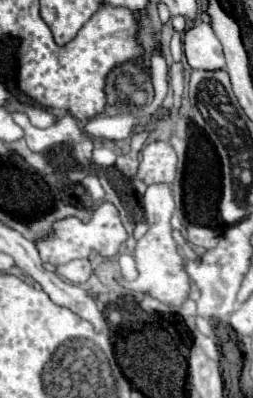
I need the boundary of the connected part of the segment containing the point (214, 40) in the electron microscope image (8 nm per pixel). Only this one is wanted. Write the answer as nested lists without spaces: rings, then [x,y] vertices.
[[[198,23],[184,31],[184,55],[192,69],[222,69],[222,45],[208,23]]]

